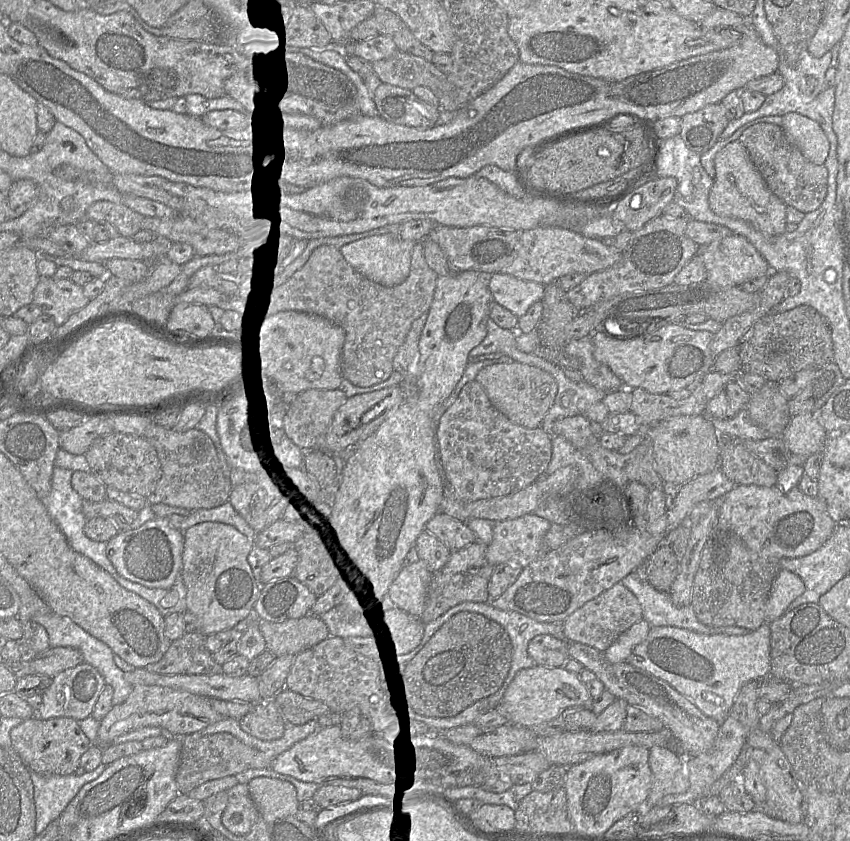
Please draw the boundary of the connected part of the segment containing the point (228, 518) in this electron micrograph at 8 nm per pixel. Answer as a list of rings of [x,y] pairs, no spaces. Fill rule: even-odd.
[[[229,502],[211,508],[191,510],[182,524],[182,533],[185,530],[203,522],[219,522],[235,527],[240,533],[247,537],[249,541],[255,543],[257,532],[235,511]]]

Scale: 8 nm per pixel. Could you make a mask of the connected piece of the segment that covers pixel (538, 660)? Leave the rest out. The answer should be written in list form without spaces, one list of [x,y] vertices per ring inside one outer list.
[[[549,634],[535,636],[528,644],[528,654],[537,666],[564,667],[569,660],[568,641]]]

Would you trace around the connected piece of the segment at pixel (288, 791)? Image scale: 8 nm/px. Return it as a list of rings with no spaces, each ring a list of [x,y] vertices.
[[[259,776],[247,785],[254,804],[267,824],[293,815],[299,809],[295,786],[288,781]]]

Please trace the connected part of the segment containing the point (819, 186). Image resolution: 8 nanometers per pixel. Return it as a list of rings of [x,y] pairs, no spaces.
[[[757,123],[743,131],[738,141],[747,149],[752,162],[771,192],[787,206],[806,214],[818,209],[827,195],[828,171],[825,165],[810,162],[785,135],[782,127]]]

